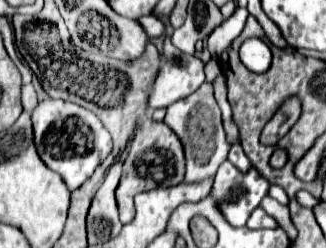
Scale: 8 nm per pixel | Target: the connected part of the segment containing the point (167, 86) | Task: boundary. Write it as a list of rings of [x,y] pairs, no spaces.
[[[162,17],[166,25],[166,43],[162,51],[160,73],[154,81],[154,89],[150,93],[148,105],[150,109],[166,107],[178,101],[178,97],[186,97],[194,93],[204,83],[204,63],[196,55],[184,55],[174,51],[168,39],[168,21]]]

